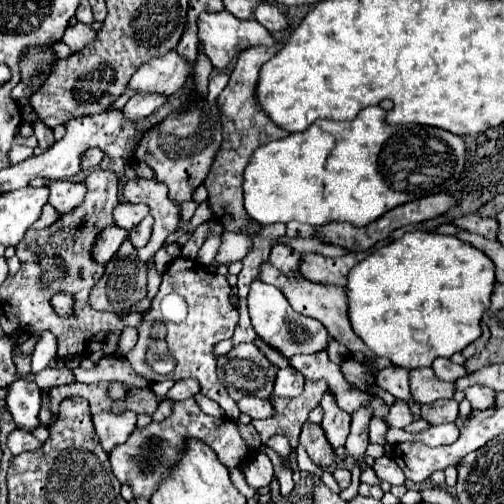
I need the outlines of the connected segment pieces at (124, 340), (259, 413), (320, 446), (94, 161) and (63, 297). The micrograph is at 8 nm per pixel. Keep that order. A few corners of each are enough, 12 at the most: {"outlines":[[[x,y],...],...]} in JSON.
{"outlines":[[[125,327],[118,342],[120,355],[126,356],[138,339],[137,329]],[[246,396],[238,402],[252,420],[272,416],[268,400]],[[306,422],[300,432],[300,446],[310,460],[328,468],[334,450],[326,442],[320,424]],[[90,148],[82,156],[82,170],[96,168],[104,158],[104,152]],[[70,292],[52,296],[60,316],[74,316],[74,296]]]}

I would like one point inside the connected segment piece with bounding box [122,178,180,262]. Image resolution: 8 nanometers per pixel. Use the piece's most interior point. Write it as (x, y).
(166, 214)

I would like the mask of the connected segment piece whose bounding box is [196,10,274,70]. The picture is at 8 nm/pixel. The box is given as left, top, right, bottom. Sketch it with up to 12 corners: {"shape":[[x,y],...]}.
{"shape":[[226,10],[202,12],[198,40],[212,66],[274,38],[256,20]]}

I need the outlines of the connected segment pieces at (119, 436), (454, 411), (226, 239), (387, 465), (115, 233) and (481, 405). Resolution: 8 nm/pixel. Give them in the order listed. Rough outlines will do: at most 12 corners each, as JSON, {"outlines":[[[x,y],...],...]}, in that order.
{"outlines":[[[136,414],[92,416],[100,446],[110,454],[126,442]],[[438,400],[422,406],[422,418],[430,424],[454,422],[456,400]],[[225,231],[215,261],[238,275],[251,239]],[[386,454],[372,469],[382,482],[394,486],[406,480],[394,458]],[[118,226],[102,228],[94,260],[104,266],[126,240]],[[486,386],[466,388],[472,410],[494,408],[496,392]]]}

